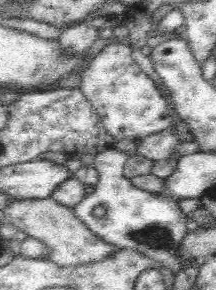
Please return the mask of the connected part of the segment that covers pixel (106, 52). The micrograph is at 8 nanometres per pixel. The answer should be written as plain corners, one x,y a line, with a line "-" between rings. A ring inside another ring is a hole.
116,40
106,45
90,60
79,85
80,91
101,117
107,132
117,141
143,139
173,125
166,99
131,54
132,48
126,41

